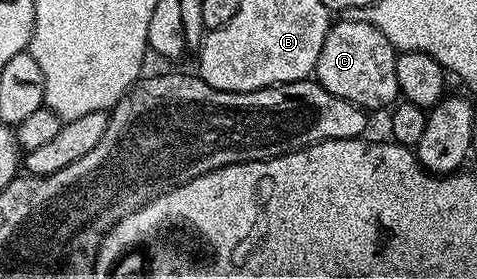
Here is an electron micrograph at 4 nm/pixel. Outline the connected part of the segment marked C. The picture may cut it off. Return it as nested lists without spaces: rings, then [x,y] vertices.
[[[343,17],[341,21],[332,22],[329,33],[325,37],[325,45],[321,45],[321,57],[317,57],[317,65],[313,72],[314,78],[329,93],[341,97],[352,103],[354,107],[372,109],[371,107],[387,107],[400,98],[399,86],[397,85],[397,61],[396,50],[392,43],[373,25],[365,21],[353,21]]]

